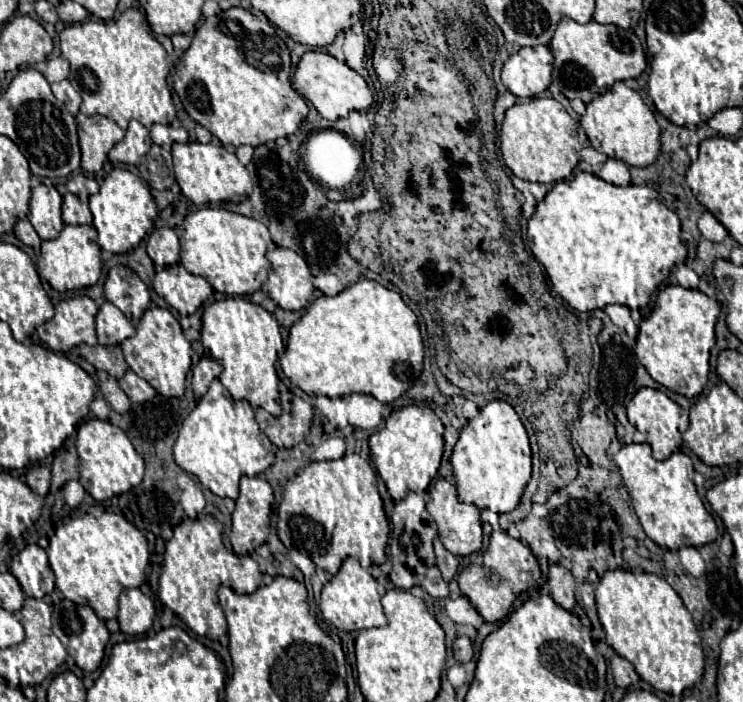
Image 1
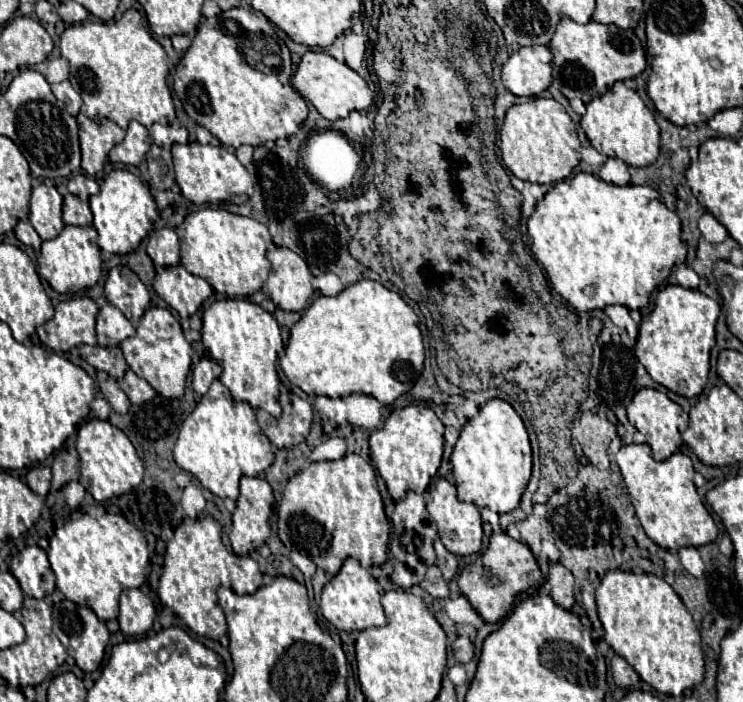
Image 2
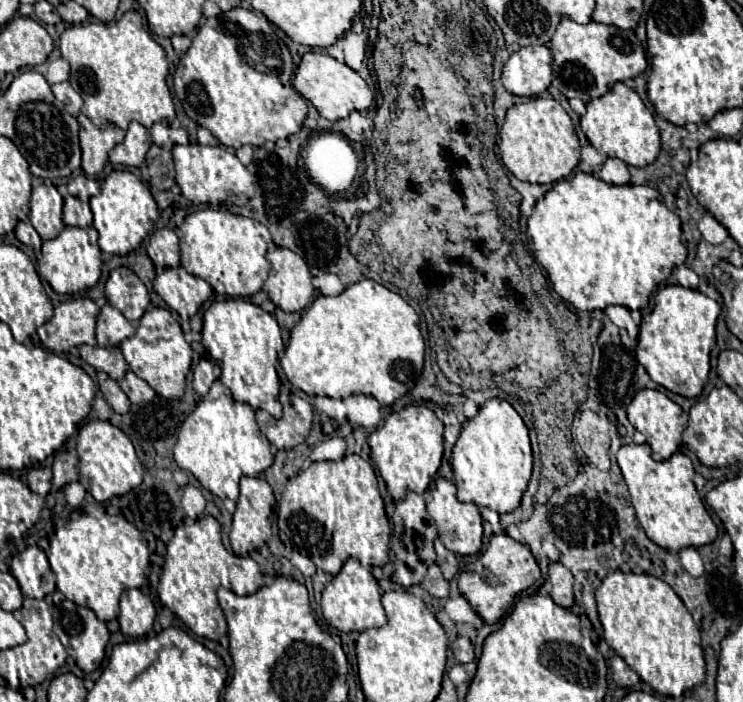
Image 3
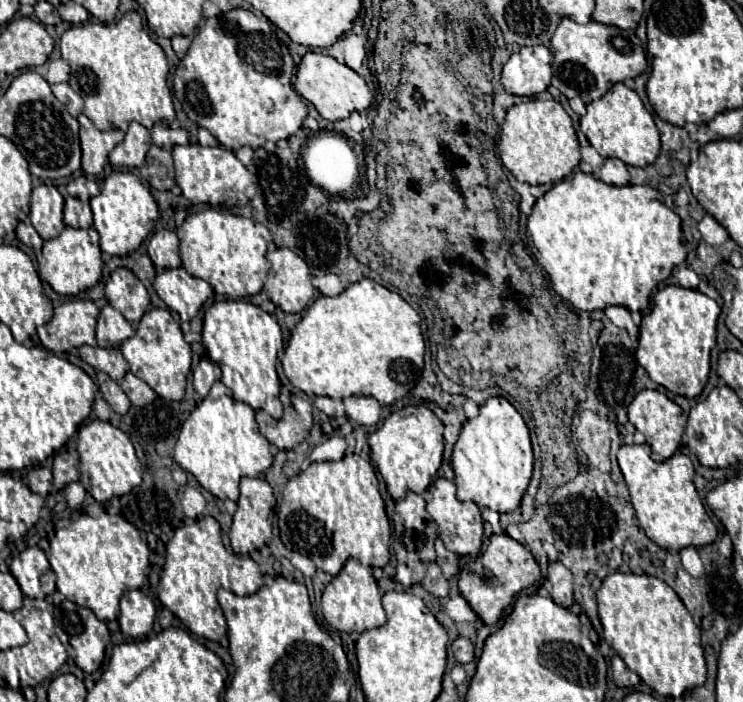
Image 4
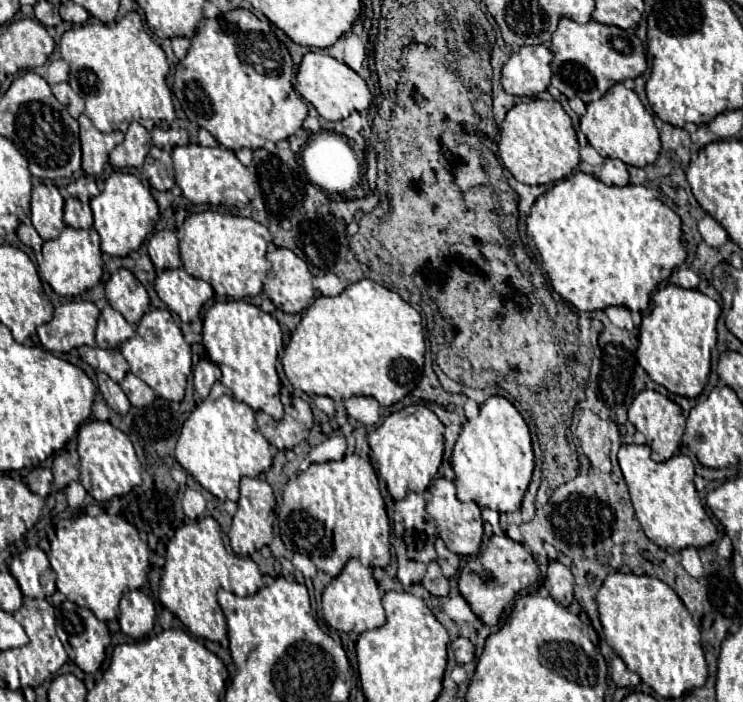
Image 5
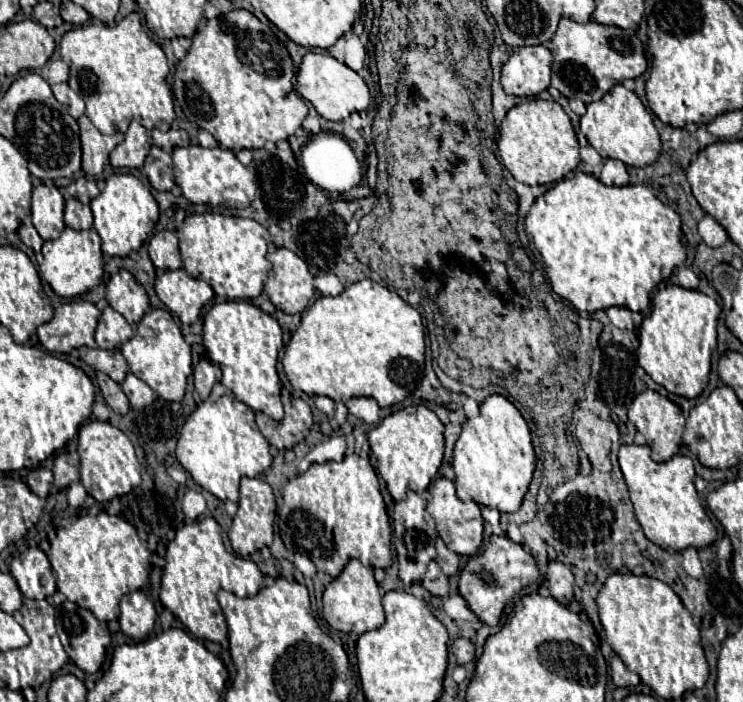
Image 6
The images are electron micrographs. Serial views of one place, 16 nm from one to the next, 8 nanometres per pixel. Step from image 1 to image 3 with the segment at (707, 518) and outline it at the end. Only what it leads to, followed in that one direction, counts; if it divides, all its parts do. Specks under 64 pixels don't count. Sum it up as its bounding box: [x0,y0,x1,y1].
[616,444,718,552]

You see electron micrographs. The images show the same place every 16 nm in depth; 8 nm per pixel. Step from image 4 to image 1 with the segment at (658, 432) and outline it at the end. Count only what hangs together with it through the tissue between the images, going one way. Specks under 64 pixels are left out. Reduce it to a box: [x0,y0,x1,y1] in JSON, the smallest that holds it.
[628,388,688,460]

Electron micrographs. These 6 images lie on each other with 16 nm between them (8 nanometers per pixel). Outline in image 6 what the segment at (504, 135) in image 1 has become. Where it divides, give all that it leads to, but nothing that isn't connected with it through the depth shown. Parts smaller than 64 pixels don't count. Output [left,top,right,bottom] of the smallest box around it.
[498,98,580,184]

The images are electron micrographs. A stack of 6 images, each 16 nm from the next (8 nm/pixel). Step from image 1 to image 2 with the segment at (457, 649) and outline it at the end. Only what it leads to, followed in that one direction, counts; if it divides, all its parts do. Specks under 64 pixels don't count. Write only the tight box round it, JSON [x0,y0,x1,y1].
[452,636,474,664]

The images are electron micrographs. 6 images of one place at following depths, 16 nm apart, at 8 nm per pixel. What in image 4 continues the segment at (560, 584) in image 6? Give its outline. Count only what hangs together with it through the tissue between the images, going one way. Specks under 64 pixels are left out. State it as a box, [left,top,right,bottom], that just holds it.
[548,562,574,608]

